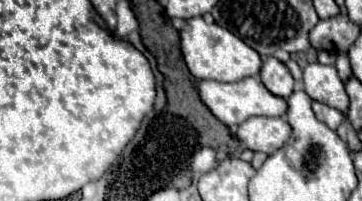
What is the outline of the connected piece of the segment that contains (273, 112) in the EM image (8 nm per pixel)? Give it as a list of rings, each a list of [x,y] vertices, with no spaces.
[[[243,78],[231,84],[223,84],[215,80],[201,80],[197,84],[197,92],[203,104],[213,112],[213,116],[219,122],[223,122],[227,128],[239,126],[241,122],[245,122],[245,118],[251,118],[251,116],[283,116],[287,112],[287,102],[283,98],[269,94],[269,90],[265,90],[259,78]]]

